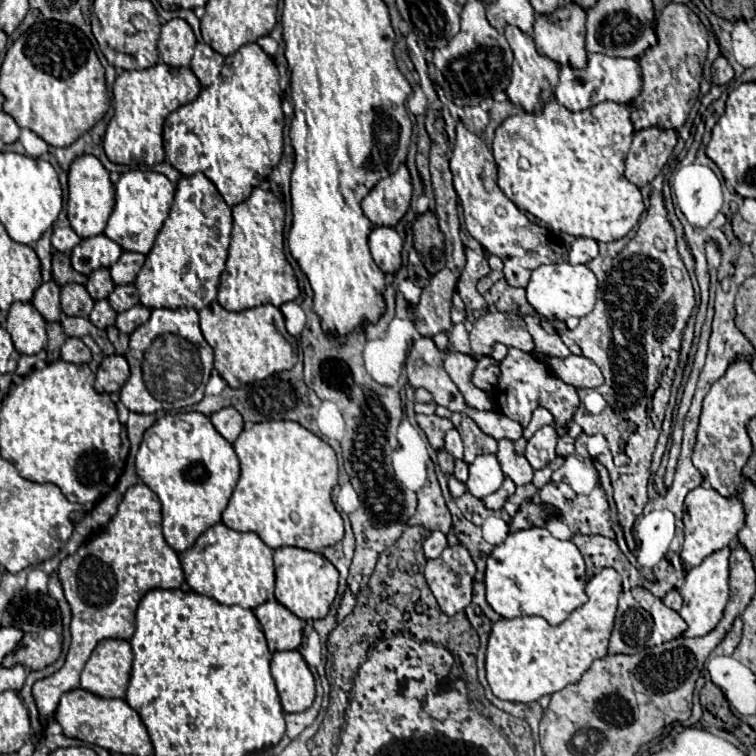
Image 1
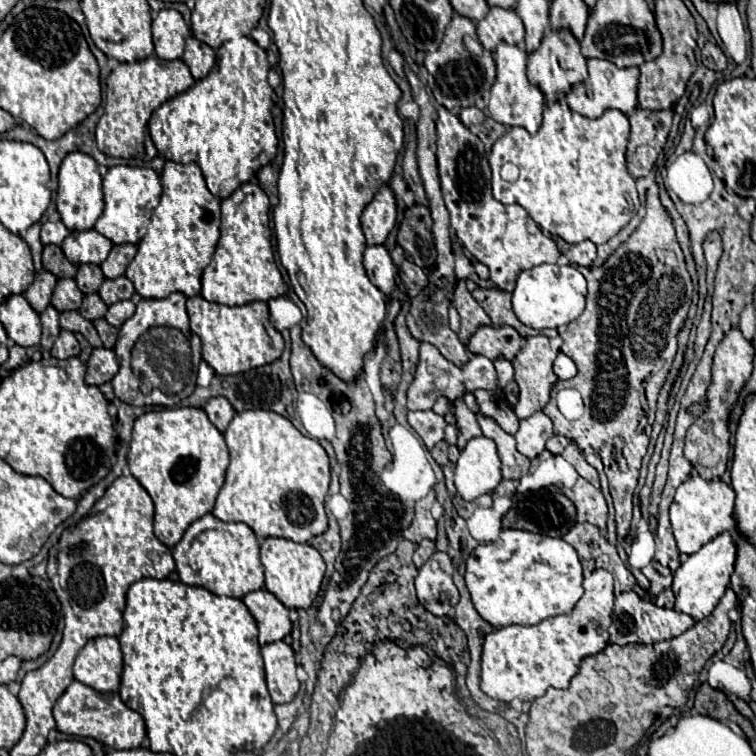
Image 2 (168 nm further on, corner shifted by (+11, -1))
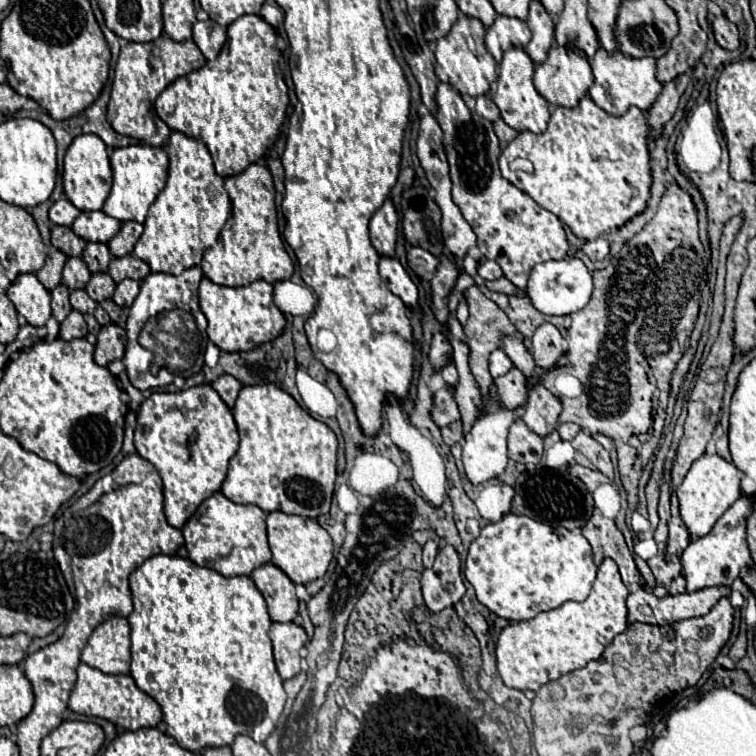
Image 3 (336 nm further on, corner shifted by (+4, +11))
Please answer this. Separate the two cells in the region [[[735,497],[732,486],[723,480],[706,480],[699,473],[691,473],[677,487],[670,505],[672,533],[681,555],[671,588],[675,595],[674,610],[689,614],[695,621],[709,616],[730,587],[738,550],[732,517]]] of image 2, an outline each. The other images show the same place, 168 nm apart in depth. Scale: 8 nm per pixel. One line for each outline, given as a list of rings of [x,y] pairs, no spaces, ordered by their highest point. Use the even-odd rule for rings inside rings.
[[[691,473],[677,487],[670,505],[670,523],[681,556],[695,554],[704,544],[723,532],[735,532],[735,521],[732,517],[735,497],[732,486],[721,479],[706,480],[699,473]]]
[[[726,531],[704,544],[695,554],[681,556],[671,588],[675,595],[674,610],[689,614],[695,621],[709,616],[725,594],[725,590],[730,587],[730,576],[737,561],[737,550],[734,532]]]

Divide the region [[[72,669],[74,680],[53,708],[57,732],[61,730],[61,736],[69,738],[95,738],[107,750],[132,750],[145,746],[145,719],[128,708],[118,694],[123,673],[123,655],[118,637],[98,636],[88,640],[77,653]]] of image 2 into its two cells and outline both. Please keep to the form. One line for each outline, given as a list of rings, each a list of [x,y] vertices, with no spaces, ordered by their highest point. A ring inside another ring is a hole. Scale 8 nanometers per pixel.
[[[98,636],[88,640],[77,653],[74,679],[97,690],[118,692],[123,673],[123,655],[116,636]]]
[[[74,679],[65,693],[57,699],[53,714],[56,730],[69,738],[91,737],[99,740],[107,750],[132,750],[145,746],[147,731],[141,714],[124,704],[118,692],[97,692]]]

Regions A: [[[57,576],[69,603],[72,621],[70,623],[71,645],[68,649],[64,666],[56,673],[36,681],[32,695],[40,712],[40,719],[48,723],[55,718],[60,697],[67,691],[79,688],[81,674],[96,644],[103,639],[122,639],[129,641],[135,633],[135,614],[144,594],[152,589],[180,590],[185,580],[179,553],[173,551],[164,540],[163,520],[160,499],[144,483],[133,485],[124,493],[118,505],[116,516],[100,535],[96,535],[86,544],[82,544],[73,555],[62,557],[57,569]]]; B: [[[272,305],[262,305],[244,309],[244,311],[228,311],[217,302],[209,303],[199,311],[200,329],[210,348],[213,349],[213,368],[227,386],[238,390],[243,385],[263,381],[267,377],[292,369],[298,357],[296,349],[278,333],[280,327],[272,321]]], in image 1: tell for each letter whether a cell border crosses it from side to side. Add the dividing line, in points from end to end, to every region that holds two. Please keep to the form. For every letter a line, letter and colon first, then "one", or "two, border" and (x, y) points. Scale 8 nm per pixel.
A: one
B: one

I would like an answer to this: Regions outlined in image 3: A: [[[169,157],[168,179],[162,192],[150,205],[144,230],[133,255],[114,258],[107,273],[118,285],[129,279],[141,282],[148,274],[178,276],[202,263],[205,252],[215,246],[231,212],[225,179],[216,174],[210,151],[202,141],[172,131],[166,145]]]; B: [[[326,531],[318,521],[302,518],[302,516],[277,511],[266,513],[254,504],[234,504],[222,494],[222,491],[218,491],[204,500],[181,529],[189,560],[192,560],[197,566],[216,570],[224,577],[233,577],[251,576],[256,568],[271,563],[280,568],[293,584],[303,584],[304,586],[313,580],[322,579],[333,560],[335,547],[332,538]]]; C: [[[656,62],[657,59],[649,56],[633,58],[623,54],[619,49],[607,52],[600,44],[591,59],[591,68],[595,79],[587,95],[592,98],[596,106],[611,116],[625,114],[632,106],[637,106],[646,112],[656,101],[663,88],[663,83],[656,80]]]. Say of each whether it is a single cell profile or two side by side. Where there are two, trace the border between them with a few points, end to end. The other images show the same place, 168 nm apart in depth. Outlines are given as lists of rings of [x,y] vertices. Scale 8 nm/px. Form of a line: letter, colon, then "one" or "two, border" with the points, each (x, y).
A: two, border (133, 255), (139, 257), (151, 272)
B: two, border (267, 513), (265, 519), (266, 539), (271, 551), (271, 562)
C: one

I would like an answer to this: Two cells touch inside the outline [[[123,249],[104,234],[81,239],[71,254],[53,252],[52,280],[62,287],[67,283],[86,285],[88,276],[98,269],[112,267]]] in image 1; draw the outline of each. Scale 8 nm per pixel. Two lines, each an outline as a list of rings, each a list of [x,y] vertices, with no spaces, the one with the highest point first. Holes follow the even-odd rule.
[[[104,234],[81,239],[69,254],[72,268],[82,275],[89,276],[93,271],[107,267],[118,261],[123,249]]]
[[[53,252],[51,260],[52,280],[56,285],[62,287],[67,283],[79,283],[86,285],[88,276],[78,273],[72,268],[71,259],[65,253]]]

